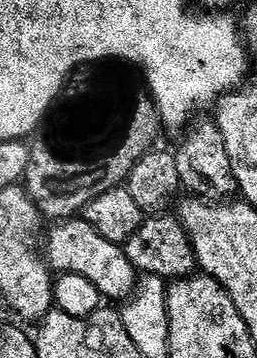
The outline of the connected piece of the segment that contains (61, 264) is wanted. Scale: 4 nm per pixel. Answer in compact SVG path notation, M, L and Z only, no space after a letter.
M84 219L62 220L52 227L49 238L43 241L43 256L54 274L83 275L83 279L95 283L102 298L109 300L110 297L118 303L133 297L139 274L135 267L131 267L122 246L111 243L111 239L103 239L103 235L99 235L99 231Z

